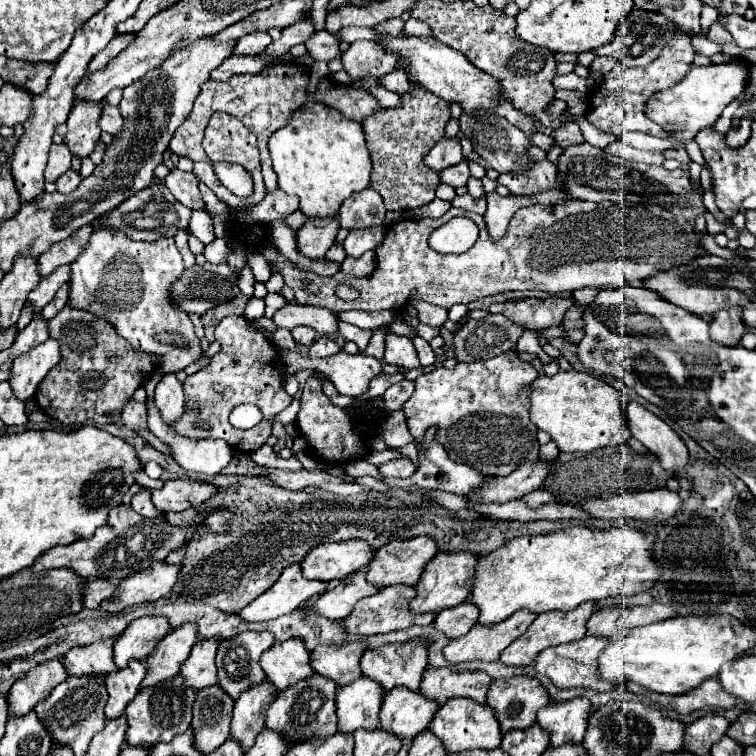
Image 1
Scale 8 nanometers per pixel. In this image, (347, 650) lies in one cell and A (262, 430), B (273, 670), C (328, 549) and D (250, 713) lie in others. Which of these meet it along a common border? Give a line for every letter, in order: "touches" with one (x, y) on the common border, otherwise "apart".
A: apart
B: touches (310, 663)
C: apart
D: apart

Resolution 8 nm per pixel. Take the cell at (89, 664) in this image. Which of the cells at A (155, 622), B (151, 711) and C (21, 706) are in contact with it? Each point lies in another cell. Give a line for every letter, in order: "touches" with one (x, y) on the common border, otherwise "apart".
A: touches (113, 654)
B: apart
C: touches (65, 667)

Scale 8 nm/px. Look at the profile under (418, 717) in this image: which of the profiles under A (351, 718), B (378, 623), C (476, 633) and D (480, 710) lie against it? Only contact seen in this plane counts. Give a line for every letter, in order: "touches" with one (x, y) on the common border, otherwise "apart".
A: touches (380, 709)
B: apart
C: apart
D: touches (433, 716)

